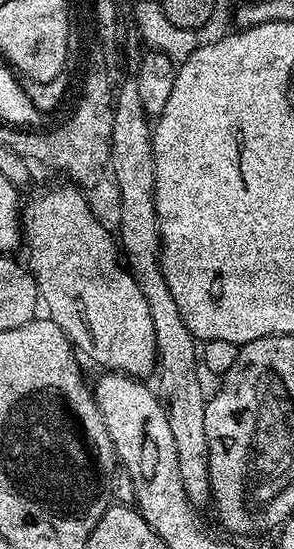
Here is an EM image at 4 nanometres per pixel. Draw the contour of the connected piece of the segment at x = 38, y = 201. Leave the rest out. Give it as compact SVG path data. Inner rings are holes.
M66 186L70 187L54 187L36 196L24 207L24 247L30 250L28 270L36 281L45 310L46 307L50 310L47 311L48 318L60 325L66 338L81 354L83 351L92 362L99 363L107 372L131 377L153 376L158 362L158 350L152 313L148 313L148 301L144 301L140 285L131 282L119 271L115 260L120 248L111 228L94 213L87 196L77 186Z

